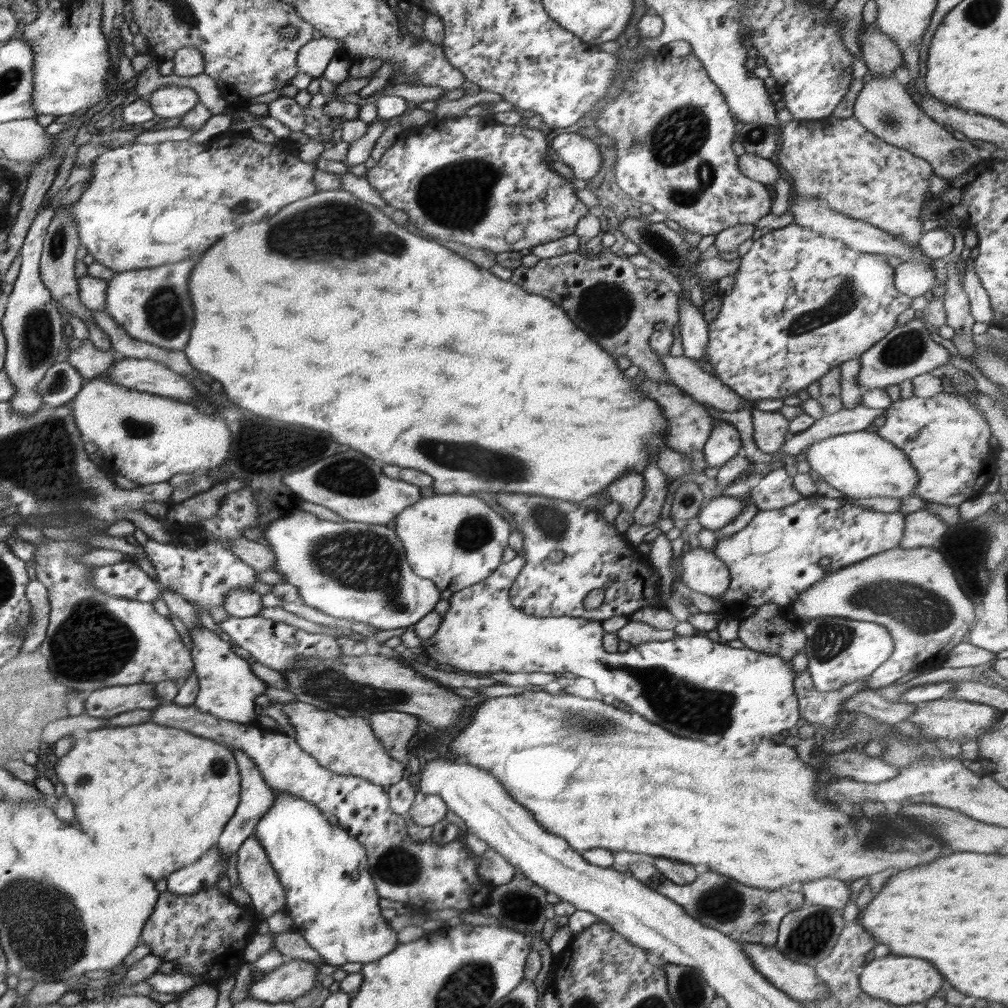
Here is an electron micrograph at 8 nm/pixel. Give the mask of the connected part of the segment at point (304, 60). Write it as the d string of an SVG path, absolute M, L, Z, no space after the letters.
M324 36L312 39L298 51L298 72L306 73L313 78L320 77L332 58L341 54L342 50L342 44L334 38Z

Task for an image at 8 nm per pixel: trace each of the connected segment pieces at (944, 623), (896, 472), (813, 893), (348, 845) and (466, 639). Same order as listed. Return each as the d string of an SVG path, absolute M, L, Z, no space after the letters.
M926 547L892 548L856 564L840 567L831 571L820 582L812 584L790 606L794 614L804 620L820 616L839 616L875 622L888 629L894 640L894 650L890 658L868 676L866 685L872 689L887 687L910 672L926 672L941 666L947 658L947 650L966 640L978 617L976 604L964 594L954 576L954 570L946 564L944 556Z
M850 432L812 442L806 450L810 470L824 479L828 485L840 491L842 496L858 498L907 498L915 495L918 473L908 455L892 442L875 432Z
M818 878L802 882L801 893L806 903L836 908L840 911L850 902L851 890L838 878Z
M274 790L274 793L276 793L276 800L274 800L272 808L270 808L266 814L260 816L260 822L256 822L256 829L252 836L256 836L260 840L264 851L266 851L270 865L276 872L278 881L280 881L280 884L283 886L286 900L284 912L292 918L293 928L303 936L306 942L314 948L315 952L320 954L320 958L322 958L325 966L334 969L340 968L347 963L372 963L392 952L399 944L397 938L398 932L392 929L390 924L388 924L388 920L382 916L382 911L379 906L381 897L378 896L374 881L372 877L370 877L366 850L362 847L362 844L359 844L354 838L350 837L349 834L342 828L339 828L338 825L330 824L327 815L320 812L314 804L310 804L310 802L302 800L302 798L296 798L296 796L292 796L292 794L278 792L278 790Z
M516 555L512 560L506 563L500 563L494 572L490 573L490 576L486 577L486 579L469 586L468 588L464 588L459 590L458 592L454 592L452 596L450 596L448 602L450 604L448 611L442 616L443 622L441 623L438 631L428 640L422 640L422 649L424 650L424 654L428 656L428 658L438 662L438 664L450 664L459 670L467 671L468 673L473 674L492 674L494 672L521 672L525 671L527 673L531 672L546 672L546 673L564 673L564 672L572 672L572 674L576 674L576 676L583 676L584 678L590 678L592 682L594 682L594 686L596 686L596 690L600 692L602 695L613 694L616 699L625 702L634 712L640 714L640 716L644 716L646 720L650 720L654 724L658 724L660 728L666 728L668 732L672 732L672 734L676 734L676 736L682 736L682 738L694 738L694 740L702 740L704 742L704 736L706 734L721 734L721 739L719 742L722 744L718 744L718 746L714 746L717 751L712 751L712 758L716 760L718 756L720 758L724 758L726 762L728 762L728 744L730 746L734 746L734 752L736 750L740 750L742 752L742 756L744 756L744 752L748 752L750 750L750 746L754 746L754 744L758 744L762 738L764 738L764 744L771 740L770 736L772 734L787 733L790 728L792 728L798 719L800 718L799 710L798 710L798 697L796 696L796 691L794 691L794 683L795 673L792 669L792 664L788 663L786 659L778 656L778 655L768 655L768 653L758 652L749 648L732 648L726 642L714 642L708 638L708 636L704 636L701 633L697 633L691 636L681 636L676 635L676 638L672 638L672 640L665 641L648 641L646 643L642 643L637 652L626 654L621 653L619 651L616 652L608 652L603 647L603 638L605 633L602 631L601 622L598 620L585 620L586 618L574 618L574 616L554 616L550 618L538 618L538 616L530 616L522 610L518 610L518 608L514 608L514 606L510 602L510 587L512 587L512 583L518 577L518 573L524 567L524 563L526 563L526 558L524 556Z

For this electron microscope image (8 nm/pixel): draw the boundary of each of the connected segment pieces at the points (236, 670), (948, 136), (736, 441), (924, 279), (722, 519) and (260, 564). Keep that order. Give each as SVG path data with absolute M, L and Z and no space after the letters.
M204 626L200 629L190 629L189 632L193 642L191 656L199 682L198 696L195 700L198 710L228 721L246 725L256 724L254 706L263 700L269 684L254 675L251 665L232 651L231 642L220 639Z
M896 74L886 78L873 76L864 84L854 103L853 117L878 138L928 162L934 173L945 179L958 177L980 161L990 158L987 150L974 146L968 139L956 139L941 123L924 114L908 94L906 86L900 84Z
M728 422L714 423L710 436L704 445L706 467L720 468L728 459L738 455L741 448L738 430Z
M904 262L894 268L894 284L902 294L916 298L936 286L936 273L923 264Z
M723 495L712 499L702 508L698 513L699 522L703 528L716 532L730 524L744 508L746 508L746 499Z
M246 537L236 538L230 542L230 549L234 555L244 563L250 565L257 572L273 570L276 564L276 553L271 548L261 545L257 541L252 541Z

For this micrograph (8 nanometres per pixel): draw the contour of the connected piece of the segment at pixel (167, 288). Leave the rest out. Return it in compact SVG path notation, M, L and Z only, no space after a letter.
M182 260L176 264L115 273L108 282L104 311L130 337L173 352L184 351L194 324L194 308L188 294L188 278L194 266L194 260Z

